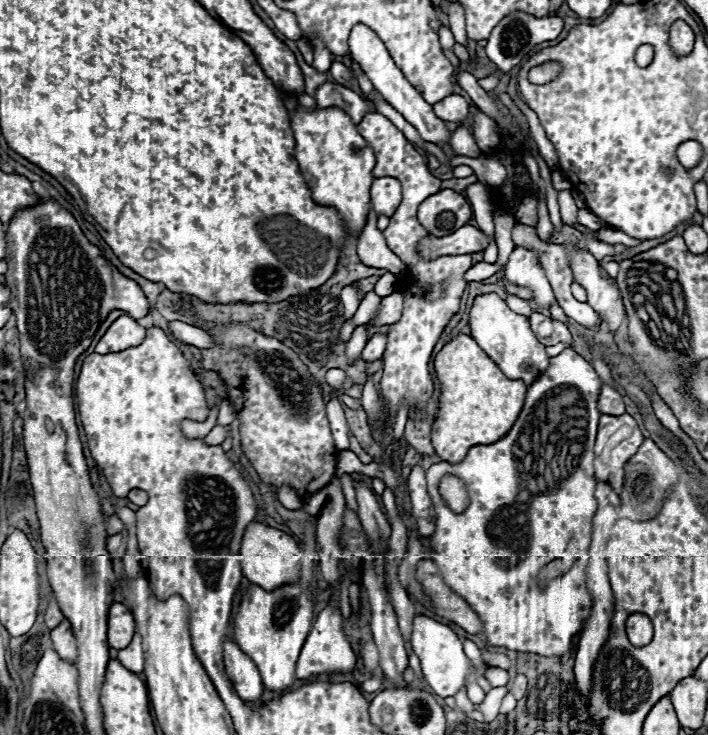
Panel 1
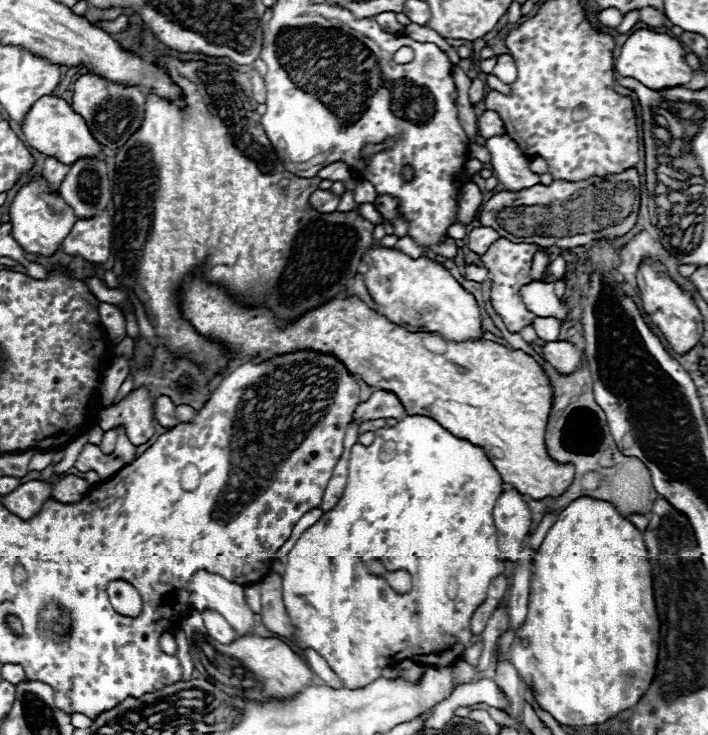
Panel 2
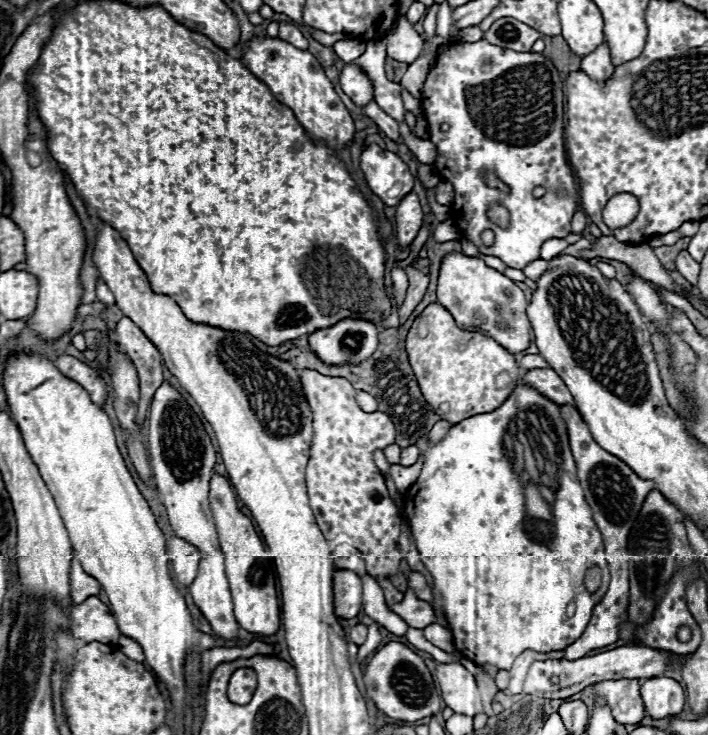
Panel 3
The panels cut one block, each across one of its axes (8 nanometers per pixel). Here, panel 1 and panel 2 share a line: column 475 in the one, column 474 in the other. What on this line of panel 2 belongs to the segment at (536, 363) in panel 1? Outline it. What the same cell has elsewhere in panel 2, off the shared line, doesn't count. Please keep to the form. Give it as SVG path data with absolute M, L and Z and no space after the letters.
M374 244L362 254L362 262L370 268L362 274L362 280L378 304L378 312L384 314L398 326L428 328L428 332L438 332L448 340L480 340L480 308L472 294L468 294L452 274L438 262L430 258L410 258L396 248L386 248Z

